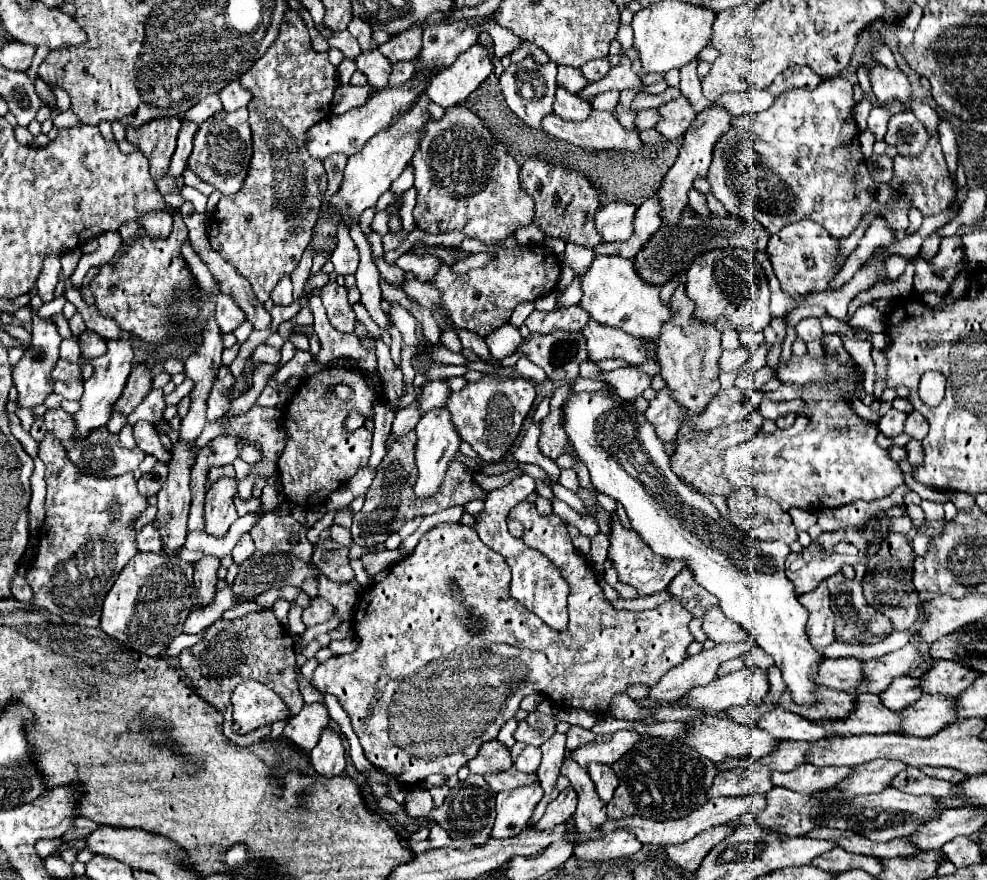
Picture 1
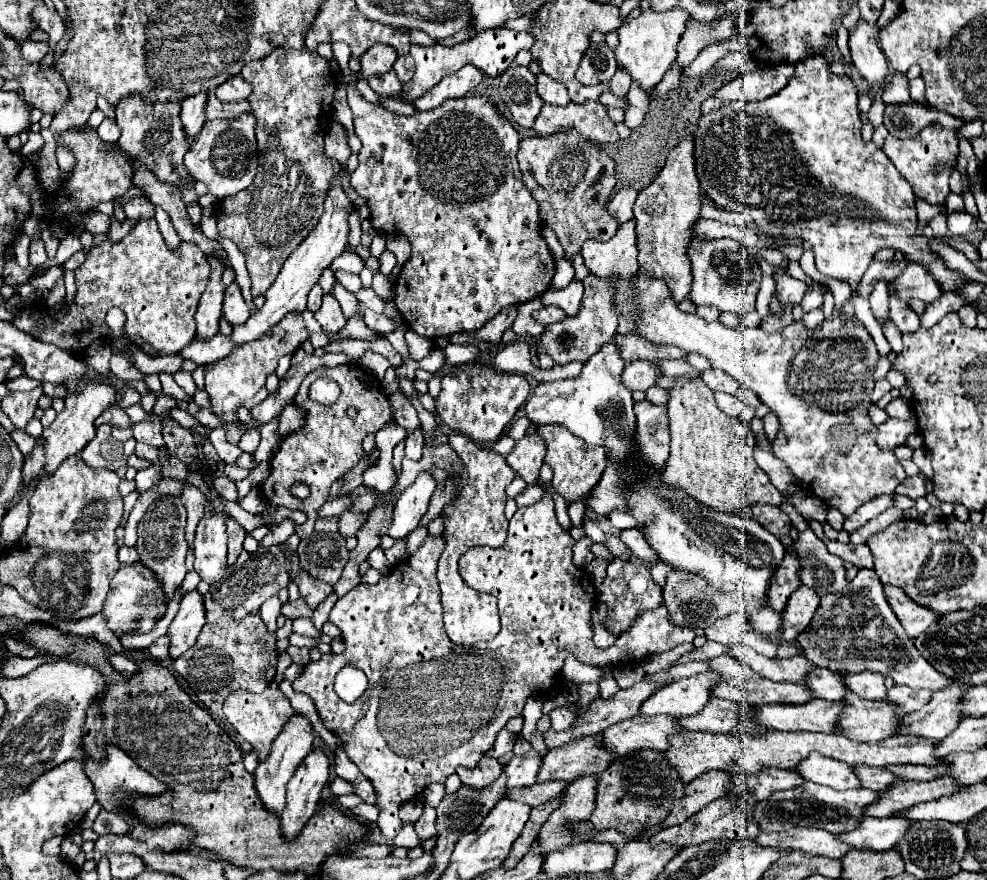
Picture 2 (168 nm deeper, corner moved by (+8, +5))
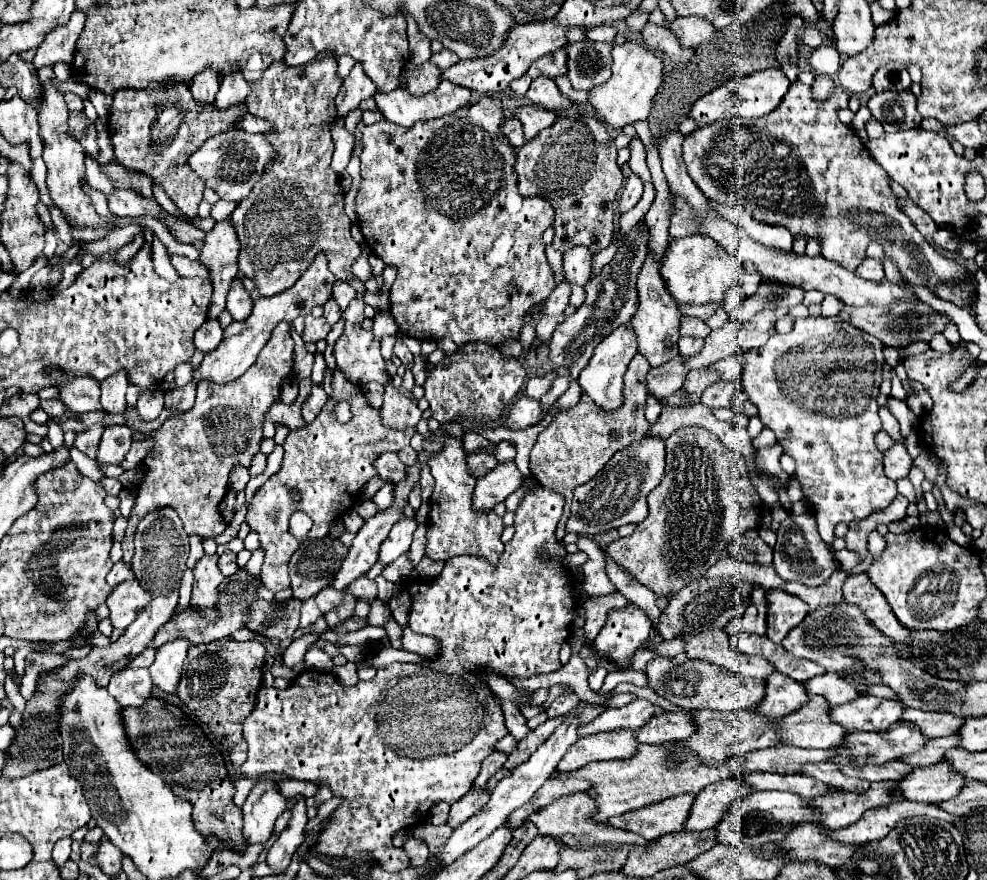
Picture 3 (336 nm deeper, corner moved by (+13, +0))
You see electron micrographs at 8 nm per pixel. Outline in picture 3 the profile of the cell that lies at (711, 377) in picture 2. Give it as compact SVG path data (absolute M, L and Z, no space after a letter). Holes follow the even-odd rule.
M719 381L711 387L705 389L701 403L709 409L719 409L719 407L731 407L733 393L737 391L737 383L733 381Z

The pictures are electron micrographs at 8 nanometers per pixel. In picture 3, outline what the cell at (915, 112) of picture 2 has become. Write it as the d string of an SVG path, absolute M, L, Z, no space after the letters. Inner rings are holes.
M910 90L879 91L867 101L867 109L887 133L913 129L921 123L917 101Z

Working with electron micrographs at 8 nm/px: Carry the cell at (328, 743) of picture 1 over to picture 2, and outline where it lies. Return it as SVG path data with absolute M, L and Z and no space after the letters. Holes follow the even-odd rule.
M314 748L290 778L286 786L286 806L280 812L282 834L286 838L298 836L308 818L316 812L320 792L330 776L328 766L326 754L320 748Z

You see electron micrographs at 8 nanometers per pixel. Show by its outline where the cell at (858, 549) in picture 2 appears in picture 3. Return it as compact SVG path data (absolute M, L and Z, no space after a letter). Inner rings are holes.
M865 573L847 577L847 581L843 585L843 599L849 605L859 607L863 611L865 619L877 631L881 631L885 637L889 637L893 643L901 643L911 633L895 619L887 599L883 599L883 593L879 593L879 589L867 579Z

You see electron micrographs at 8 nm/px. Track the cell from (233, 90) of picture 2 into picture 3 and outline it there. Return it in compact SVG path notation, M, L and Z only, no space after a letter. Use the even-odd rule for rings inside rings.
M233 71L231 75L221 77L221 87L215 99L215 105L219 109L229 109L233 105L239 105L247 99L249 95L249 83L239 75L239 71Z

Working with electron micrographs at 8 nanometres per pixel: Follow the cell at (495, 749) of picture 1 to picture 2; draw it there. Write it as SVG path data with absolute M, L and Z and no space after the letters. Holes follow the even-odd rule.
M484 754L484 758L480 758L480 762L476 764L474 770L456 770L456 774L460 776L462 784L468 784L472 788L482 788L488 786L488 782L494 782L502 772L502 766L496 758L492 758L492 754Z

